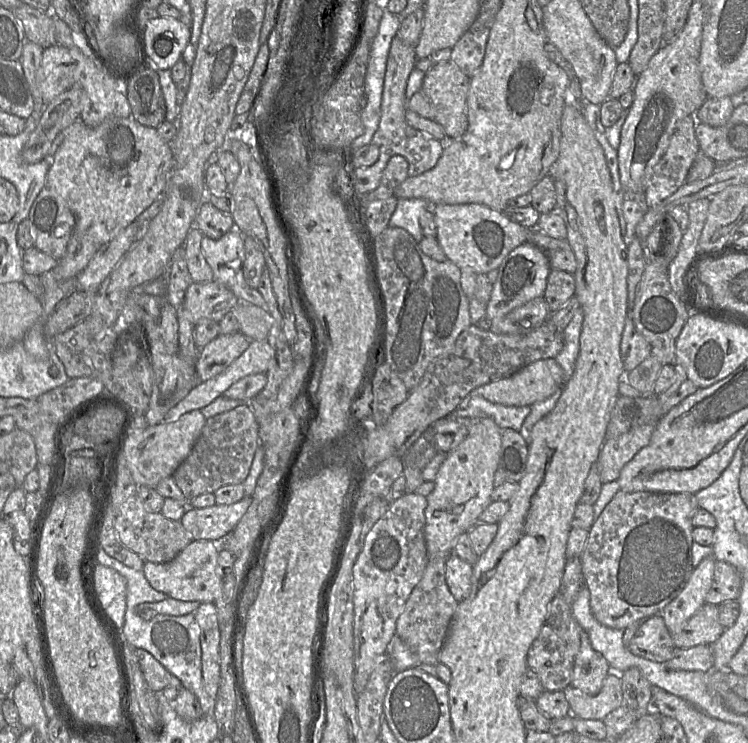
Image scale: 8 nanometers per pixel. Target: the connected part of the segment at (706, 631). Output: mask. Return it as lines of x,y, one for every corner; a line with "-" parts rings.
705,603
685,623
681,631
672,636
675,648
713,645
725,630
720,622
718,606

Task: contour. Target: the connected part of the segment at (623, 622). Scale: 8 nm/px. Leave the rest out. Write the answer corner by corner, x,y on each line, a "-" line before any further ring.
619,490
589,529
580,556
584,585
590,593
590,608
598,622
619,630
661,613
689,581
692,565
692,519
699,506
692,493
624,492

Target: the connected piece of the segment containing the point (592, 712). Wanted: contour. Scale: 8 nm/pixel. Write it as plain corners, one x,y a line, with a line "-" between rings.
610,667
598,694
585,694
572,685
567,686
563,693
569,703
570,714
582,719
604,720
610,712
624,704
620,675

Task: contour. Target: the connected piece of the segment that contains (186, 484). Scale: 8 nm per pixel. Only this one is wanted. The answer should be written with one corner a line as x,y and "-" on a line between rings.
243,404
206,419
189,456
172,477
189,501
204,493
214,493
223,486
241,484
249,474
259,445
259,423
249,404

